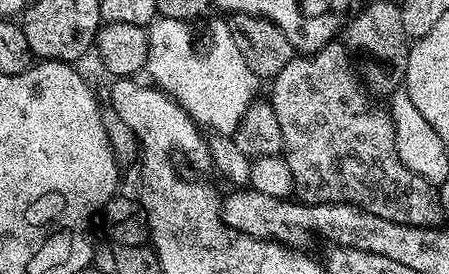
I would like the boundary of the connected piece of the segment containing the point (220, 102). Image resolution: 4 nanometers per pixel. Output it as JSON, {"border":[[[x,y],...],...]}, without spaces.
{"border":[[[157,16],[148,30],[149,73],[156,88],[169,93],[198,125],[210,128],[213,134],[232,135],[241,119],[257,100],[256,88],[261,78],[246,67],[242,51],[234,43],[232,28],[227,20],[216,21],[208,29],[208,46],[199,49],[192,38],[193,26],[187,21]]]}

